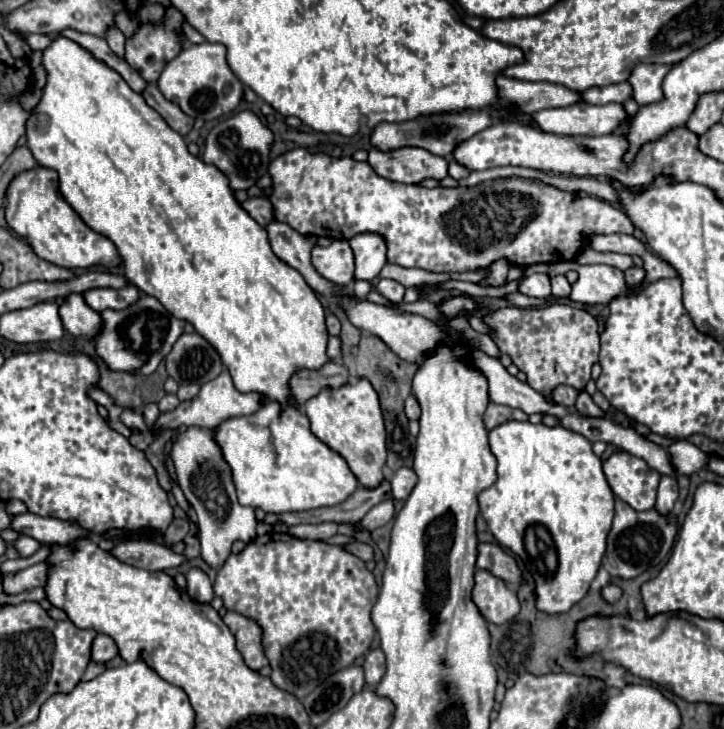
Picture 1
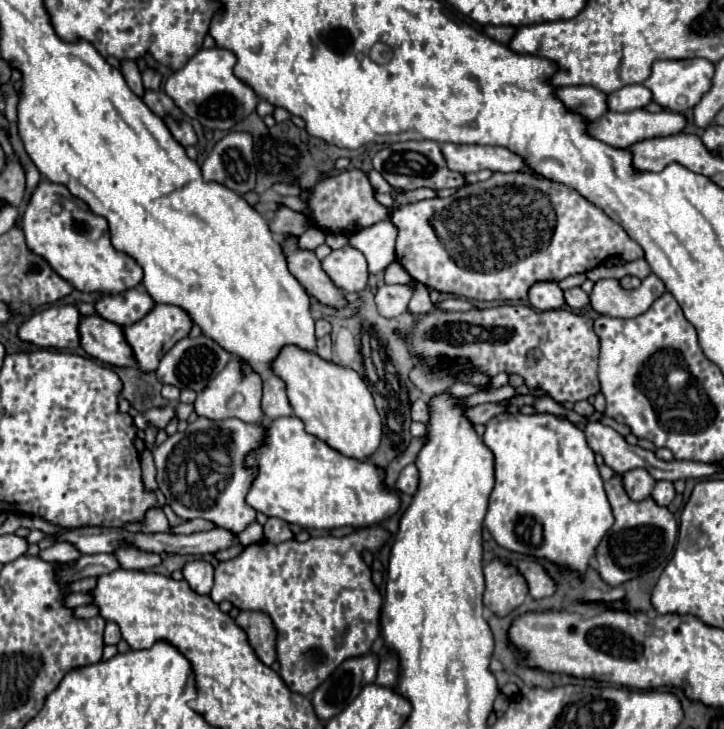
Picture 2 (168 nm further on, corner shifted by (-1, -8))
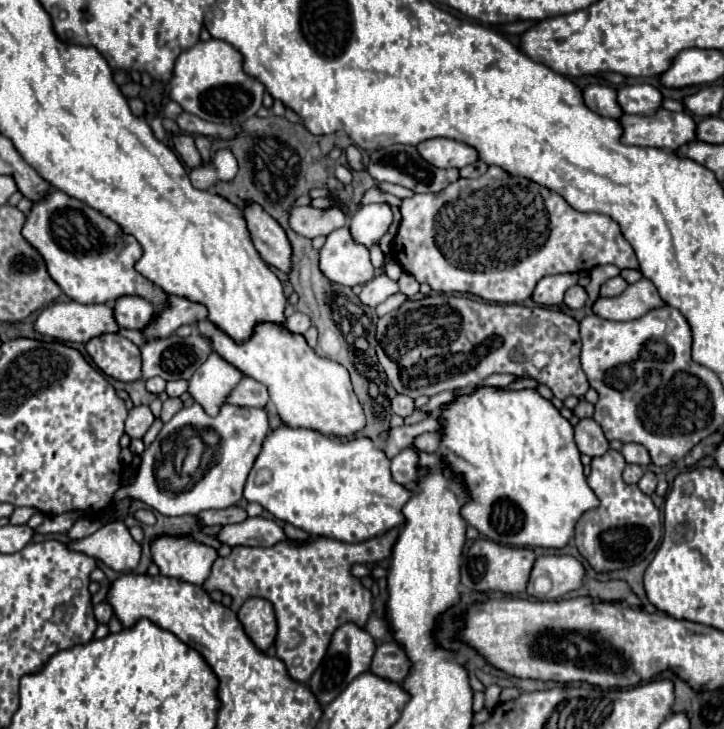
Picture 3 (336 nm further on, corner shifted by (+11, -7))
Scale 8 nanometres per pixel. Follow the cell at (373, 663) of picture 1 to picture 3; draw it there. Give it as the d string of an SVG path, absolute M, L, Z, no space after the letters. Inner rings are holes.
M392 641L382 643L376 649L374 659L372 659L372 665L370 665L370 671L374 675L378 675L382 679L388 679L388 681L394 681L394 683L402 683L404 677L408 675L408 669L410 669L408 657Z

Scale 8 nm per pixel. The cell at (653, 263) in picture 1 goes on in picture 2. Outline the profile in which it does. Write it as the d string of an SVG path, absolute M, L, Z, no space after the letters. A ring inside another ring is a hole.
M656 274L644 278L640 288L636 290L620 288L618 280L598 280L590 294L590 304L598 314L614 318L634 318L644 314L664 292L664 282Z

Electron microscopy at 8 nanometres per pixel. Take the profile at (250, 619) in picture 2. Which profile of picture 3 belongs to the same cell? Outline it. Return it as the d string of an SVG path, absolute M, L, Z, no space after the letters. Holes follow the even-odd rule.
M246 599L238 611L238 621L242 623L250 641L260 649L266 651L276 637L276 617L272 603L266 599Z

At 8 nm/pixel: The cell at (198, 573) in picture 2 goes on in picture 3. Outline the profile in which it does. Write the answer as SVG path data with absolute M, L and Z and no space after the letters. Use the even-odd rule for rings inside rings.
M160 537L152 543L152 559L160 567L162 575L184 583L202 585L210 575L216 551L212 547L194 543L188 537Z

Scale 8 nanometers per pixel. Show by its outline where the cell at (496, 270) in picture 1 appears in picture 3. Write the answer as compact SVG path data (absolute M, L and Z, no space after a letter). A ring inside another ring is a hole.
M564 273L564 275L550 275L538 281L532 301L538 305L558 305L564 299L564 291L578 283L578 273Z

